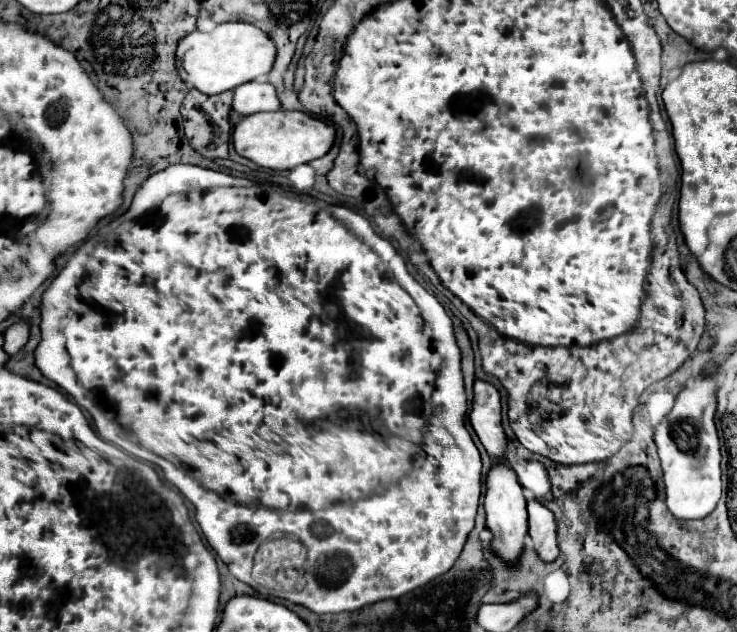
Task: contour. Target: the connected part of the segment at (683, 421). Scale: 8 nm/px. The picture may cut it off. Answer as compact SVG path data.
M693 377L689 385L679 393L675 407L671 413L655 427L655 445L659 451L661 467L663 467L663 481L665 481L665 491L667 491L667 507L677 519L703 519L707 517L719 497L721 497L721 443L717 437L717 429L713 423L715 417L715 407L717 407L717 397L715 391L719 389L721 379L717 377Z

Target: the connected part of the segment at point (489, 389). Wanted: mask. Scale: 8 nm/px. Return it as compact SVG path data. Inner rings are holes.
M475 381L475 399L473 409L469 413L471 425L487 449L493 463L501 463L505 459L507 437L501 427L501 401L499 393L493 385L485 381Z

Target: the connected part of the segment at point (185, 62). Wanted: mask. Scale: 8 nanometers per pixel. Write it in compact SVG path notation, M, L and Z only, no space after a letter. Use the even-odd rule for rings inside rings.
M221 23L211 33L193 31L179 39L175 51L175 69L187 85L205 95L217 95L243 85L243 81L253 81L267 75L275 55L275 43L261 29L249 23Z

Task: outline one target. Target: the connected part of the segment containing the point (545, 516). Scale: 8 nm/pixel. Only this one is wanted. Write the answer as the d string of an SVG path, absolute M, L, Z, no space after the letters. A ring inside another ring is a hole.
M537 499L527 501L529 511L529 535L533 539L533 547L543 561L553 561L559 555L555 531L557 523L553 513Z

